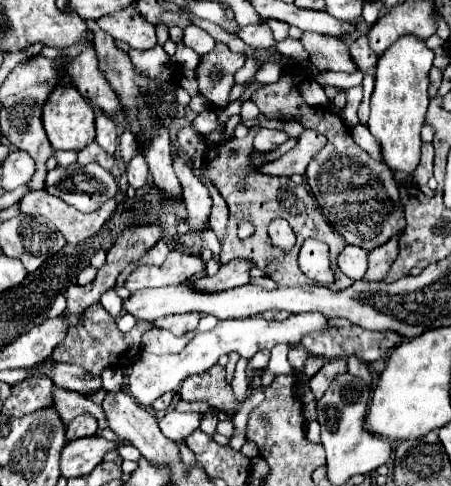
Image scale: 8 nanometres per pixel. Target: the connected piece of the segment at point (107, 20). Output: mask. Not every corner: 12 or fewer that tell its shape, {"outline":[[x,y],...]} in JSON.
{"outline":[[137,5],[103,15],[97,25],[131,49],[151,49],[155,27]]}

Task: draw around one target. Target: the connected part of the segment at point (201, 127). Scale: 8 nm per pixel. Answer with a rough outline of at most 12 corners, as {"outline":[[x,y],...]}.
{"outline":[[203,111],[203,119],[195,119],[197,131],[209,135],[219,129],[215,111]]}

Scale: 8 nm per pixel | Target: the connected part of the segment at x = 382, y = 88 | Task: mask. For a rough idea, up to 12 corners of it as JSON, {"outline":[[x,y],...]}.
{"outline":[[411,35],[377,63],[369,131],[413,177],[433,51]]}

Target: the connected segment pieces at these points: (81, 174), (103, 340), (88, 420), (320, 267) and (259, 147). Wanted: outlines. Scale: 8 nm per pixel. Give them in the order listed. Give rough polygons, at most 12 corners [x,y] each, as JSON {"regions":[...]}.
{"regions":[[[97,163],[47,173],[47,191],[81,213],[119,185]],[[101,307],[85,309],[83,325],[69,329],[53,359],[89,375],[131,363],[151,321],[127,333]],[[79,415],[67,425],[67,439],[91,437],[97,431],[93,415]],[[305,241],[299,267],[311,281],[333,281],[325,243]],[[261,129],[255,151],[275,151],[289,135],[279,129]]]}

